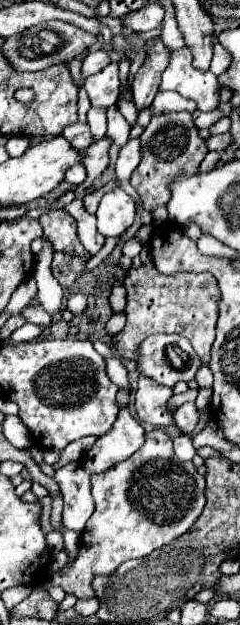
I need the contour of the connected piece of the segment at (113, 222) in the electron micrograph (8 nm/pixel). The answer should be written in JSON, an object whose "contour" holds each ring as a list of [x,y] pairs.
{"contour":[[[121,188],[107,192],[97,208],[97,228],[107,236],[121,236],[135,220],[135,202]]]}

